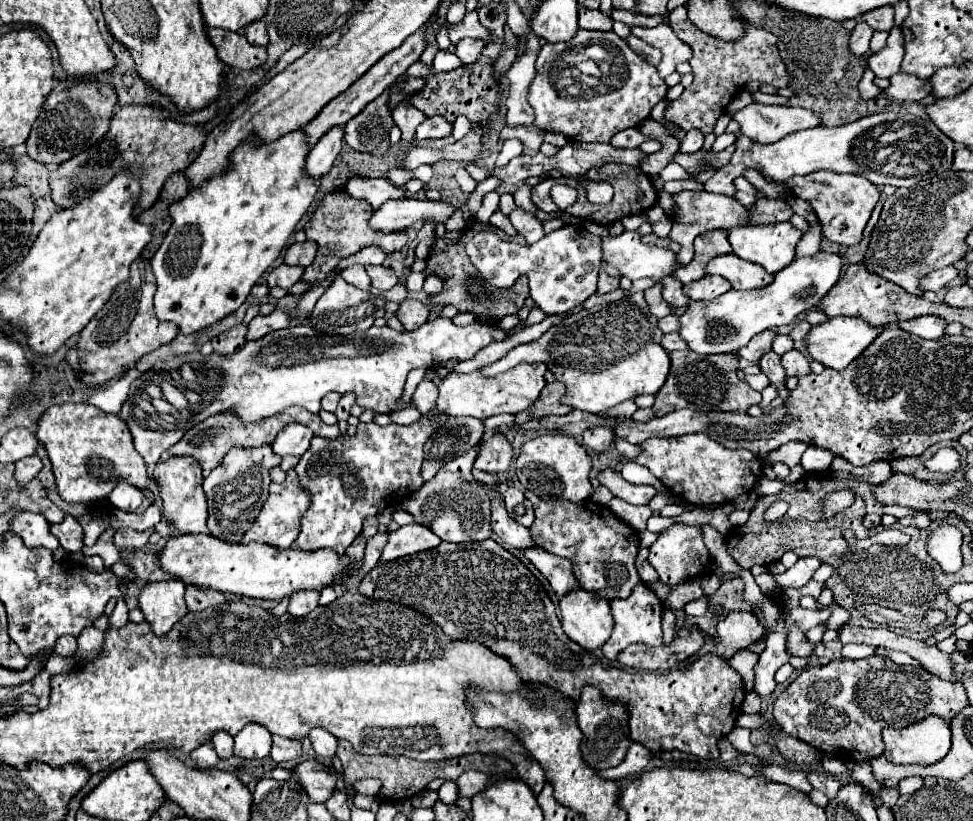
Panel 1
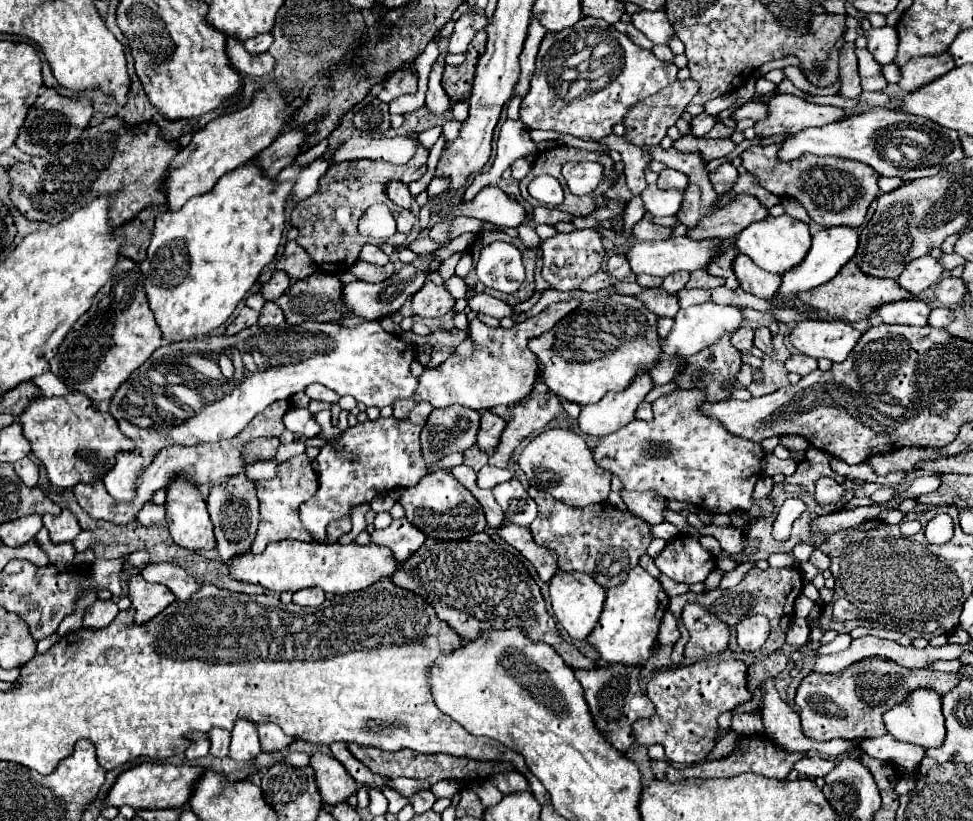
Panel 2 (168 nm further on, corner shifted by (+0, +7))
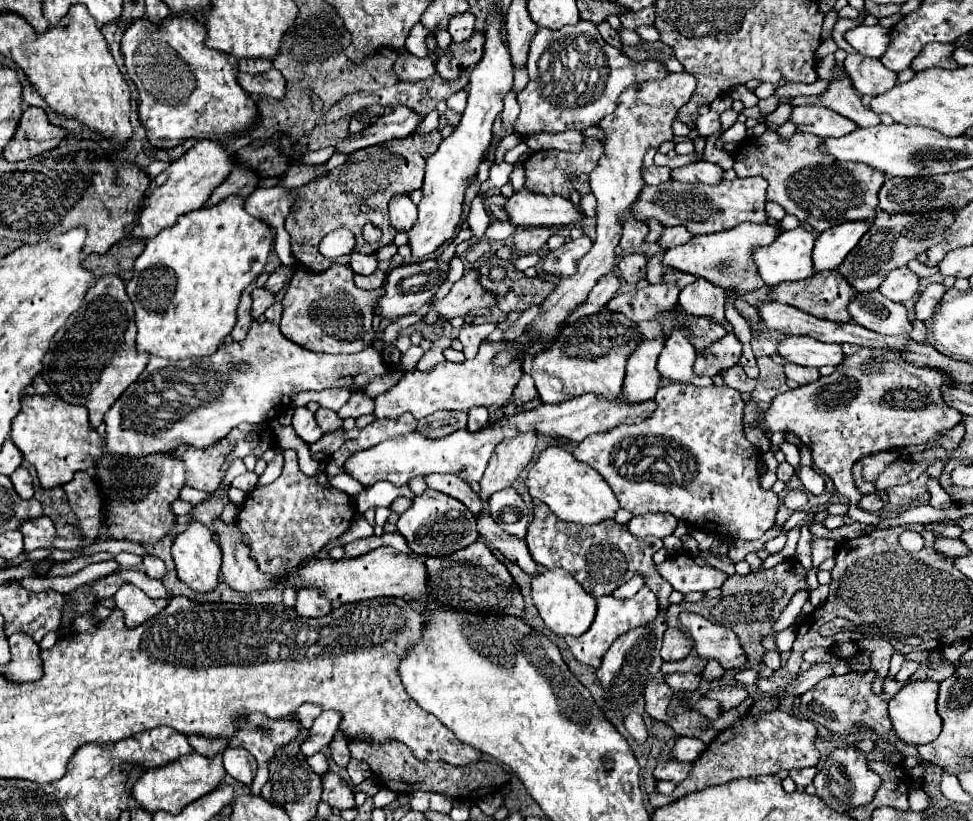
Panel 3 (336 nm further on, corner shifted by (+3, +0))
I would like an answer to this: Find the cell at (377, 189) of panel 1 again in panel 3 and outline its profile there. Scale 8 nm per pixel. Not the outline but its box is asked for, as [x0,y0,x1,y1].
[389,195,417,231]

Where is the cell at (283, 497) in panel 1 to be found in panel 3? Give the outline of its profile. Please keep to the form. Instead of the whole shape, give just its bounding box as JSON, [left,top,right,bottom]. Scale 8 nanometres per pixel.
[237,449,355,575]

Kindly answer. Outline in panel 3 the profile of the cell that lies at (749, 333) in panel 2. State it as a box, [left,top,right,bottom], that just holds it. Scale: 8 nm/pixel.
[694,333,741,377]

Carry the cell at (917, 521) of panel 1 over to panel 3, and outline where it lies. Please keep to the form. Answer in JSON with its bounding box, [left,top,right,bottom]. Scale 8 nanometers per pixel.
[861,449,900,482]

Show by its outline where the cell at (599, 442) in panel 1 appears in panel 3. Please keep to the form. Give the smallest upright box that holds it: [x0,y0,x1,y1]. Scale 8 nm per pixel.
[623,333,667,403]

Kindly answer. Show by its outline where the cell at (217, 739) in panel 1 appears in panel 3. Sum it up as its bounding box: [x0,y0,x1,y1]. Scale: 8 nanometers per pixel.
[187,735,227,755]

